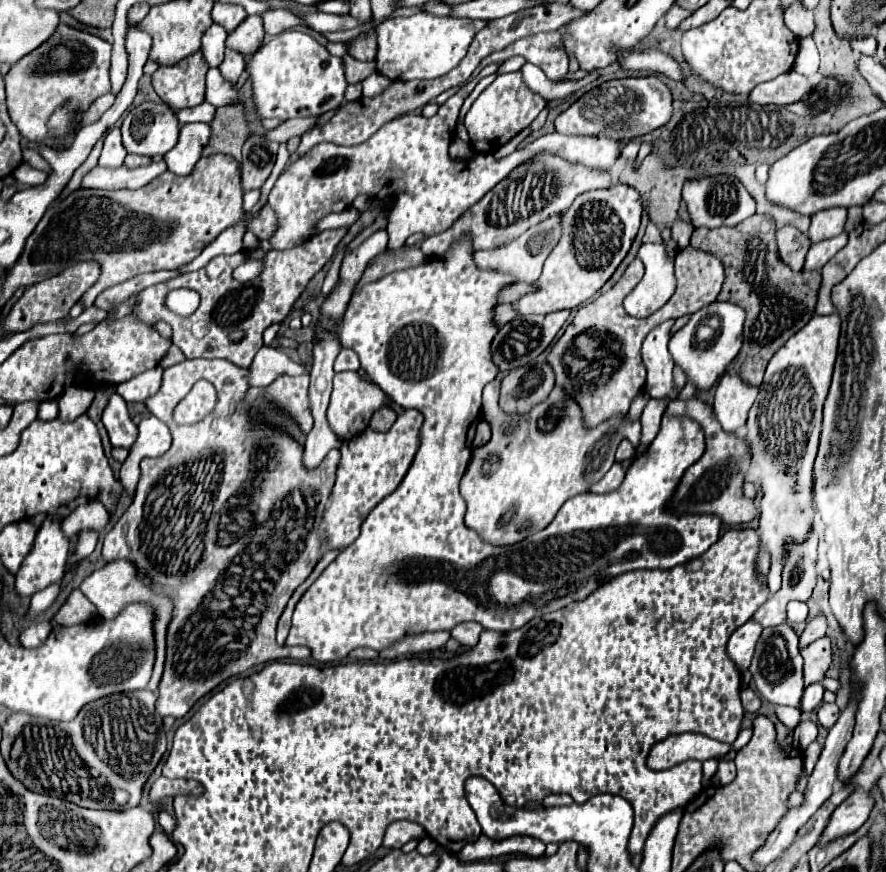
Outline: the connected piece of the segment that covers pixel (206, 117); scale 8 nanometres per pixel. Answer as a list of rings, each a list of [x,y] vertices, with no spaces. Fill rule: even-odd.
[[[204,101],[202,105],[198,105],[198,107],[194,107],[194,109],[178,111],[176,115],[178,115],[178,121],[180,121],[182,125],[186,125],[186,123],[190,123],[190,121],[192,121],[192,123],[212,123],[212,121],[214,121],[214,115],[216,115],[216,107]]]

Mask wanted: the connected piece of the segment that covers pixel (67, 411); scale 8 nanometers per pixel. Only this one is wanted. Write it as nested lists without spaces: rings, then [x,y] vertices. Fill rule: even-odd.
[[[66,387],[66,391],[58,397],[60,405],[60,419],[76,419],[78,415],[86,413],[94,399],[94,391],[80,389],[80,387]]]

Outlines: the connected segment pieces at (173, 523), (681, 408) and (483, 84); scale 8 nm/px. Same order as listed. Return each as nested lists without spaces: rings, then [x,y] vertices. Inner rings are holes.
[[[194,359],[164,371],[158,393],[146,399],[146,409],[170,427],[172,447],[162,457],[142,459],[142,475],[132,507],[110,529],[104,541],[102,555],[106,561],[136,561],[138,571],[142,571],[142,575],[150,579],[150,587],[154,587],[156,591],[166,591],[174,599],[174,617],[168,627],[168,659],[156,701],[156,711],[162,717],[184,717],[200,697],[210,693],[222,681],[240,675],[254,665],[276,659],[310,659],[308,649],[278,645],[276,625],[296,587],[308,579],[314,565],[322,557],[318,527],[322,523],[326,503],[334,485],[340,451],[330,451],[316,469],[306,469],[302,463],[302,443],[294,441],[288,433],[278,431],[272,425],[252,421],[252,407],[244,405],[248,389],[248,369],[234,367],[234,363],[226,363],[226,359]],[[200,379],[206,379],[216,387],[218,401],[214,411],[196,425],[176,425],[172,419],[174,407],[178,405],[178,401],[184,399],[184,395],[190,393],[192,385]],[[260,529],[262,543],[272,545],[272,563],[266,567],[266,579],[256,579],[264,577],[260,575],[260,571],[258,575],[222,575],[230,569],[228,565],[232,563],[232,559],[240,555],[244,547],[250,545],[252,537],[260,533]]]
[[[676,399],[668,405],[668,413],[672,415],[684,415],[694,421],[698,421],[706,433],[706,451],[700,457],[698,463],[688,467],[686,475],[682,477],[674,499],[670,501],[672,511],[676,513],[714,513],[718,515],[726,525],[738,525],[738,523],[750,523],[758,511],[752,499],[744,497],[744,481],[750,467],[750,443],[746,439],[738,439],[734,433],[722,431],[720,423],[716,421],[714,409],[706,405],[702,399]]]
[[[492,74],[489,75],[483,79],[481,79],[478,84],[476,85],[476,87],[474,88],[474,90],[472,91],[472,93],[470,93],[470,95],[465,99],[460,113],[459,113],[459,120],[460,121],[464,121],[465,115],[468,112],[468,110],[470,109],[472,103],[478,98],[478,96],[480,95],[480,93],[482,93],[482,91],[484,89],[486,89],[495,79],[497,78],[497,74]]]

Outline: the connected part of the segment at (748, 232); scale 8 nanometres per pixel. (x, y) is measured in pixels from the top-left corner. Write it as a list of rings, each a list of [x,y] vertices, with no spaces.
[[[752,215],[736,227],[696,229],[690,245],[710,251],[722,259],[726,267],[726,281],[718,299],[730,299],[732,303],[738,303],[748,315],[744,347],[736,359],[740,363],[732,363],[728,373],[740,375],[750,385],[760,385],[766,365],[778,347],[782,347],[782,343],[786,343],[794,331],[800,331],[814,315],[822,277],[818,271],[794,273],[786,263],[782,263],[776,247],[776,223],[770,215]]]

